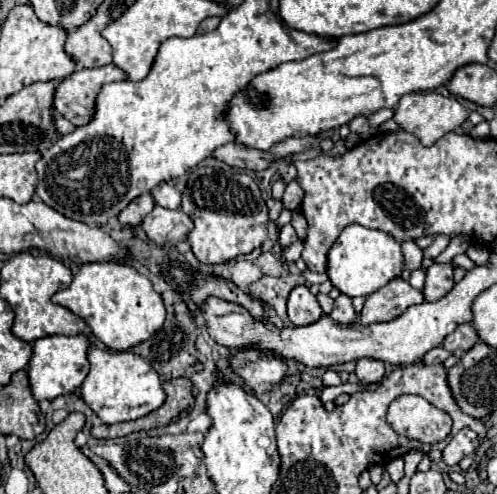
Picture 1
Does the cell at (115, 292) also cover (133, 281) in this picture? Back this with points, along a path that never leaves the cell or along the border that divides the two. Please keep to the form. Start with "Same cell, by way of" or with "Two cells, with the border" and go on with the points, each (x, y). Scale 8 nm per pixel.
Same cell, by way of (122, 286)

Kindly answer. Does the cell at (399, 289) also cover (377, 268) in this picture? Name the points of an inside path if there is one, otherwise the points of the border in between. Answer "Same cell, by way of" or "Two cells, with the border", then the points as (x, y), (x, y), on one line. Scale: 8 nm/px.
Two cells, with the border (365, 298), (384, 287), (384, 285), (387, 285), (392, 279), (401, 277)

